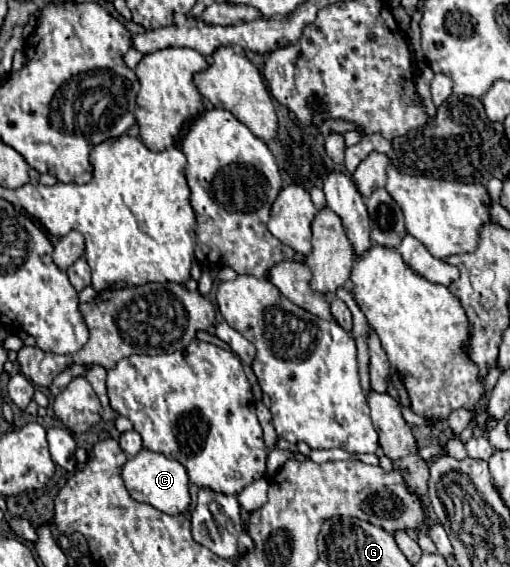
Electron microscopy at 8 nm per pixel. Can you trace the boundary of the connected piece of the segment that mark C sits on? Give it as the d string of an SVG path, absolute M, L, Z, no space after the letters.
M143 448L137 456L133 456L125 462L121 476L123 476L125 488L127 488L127 492L131 494L133 500L151 504L165 514L187 512L189 502L191 502L189 478L187 478L185 466L179 460L173 460L173 458L167 458L165 454Z

